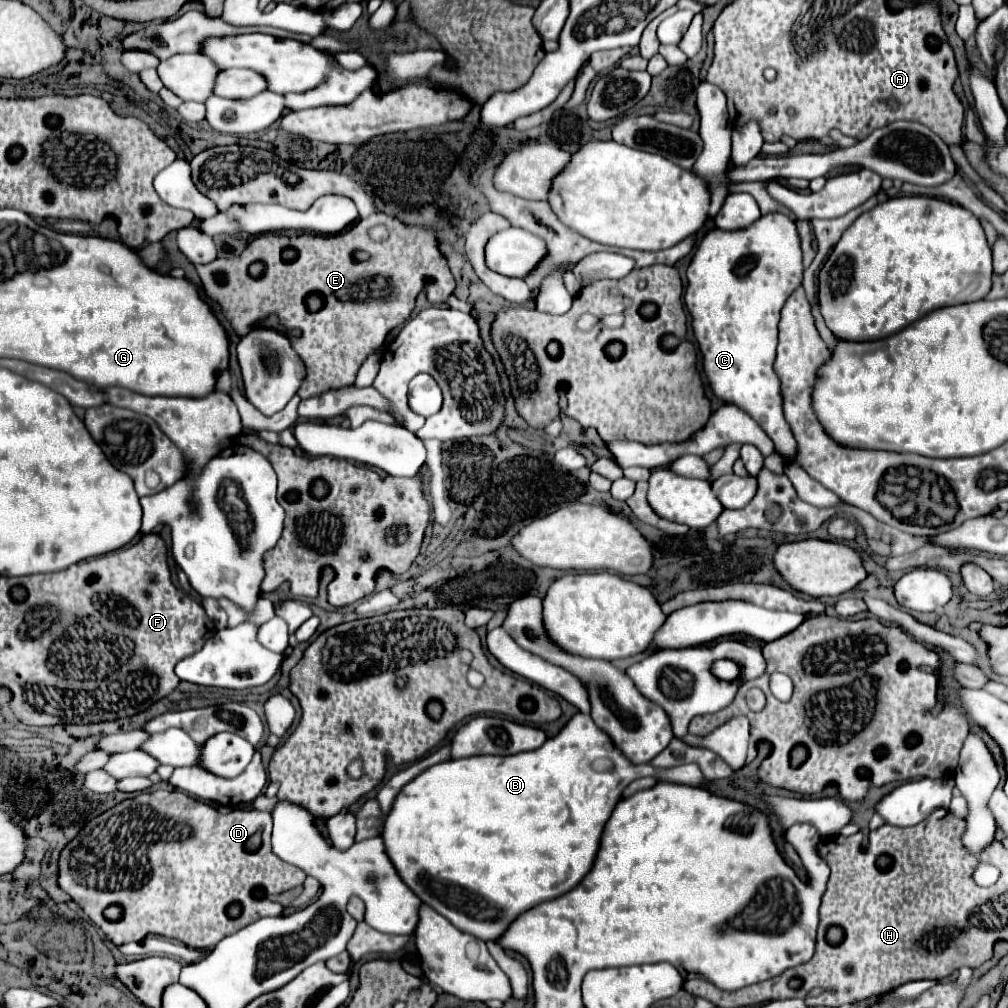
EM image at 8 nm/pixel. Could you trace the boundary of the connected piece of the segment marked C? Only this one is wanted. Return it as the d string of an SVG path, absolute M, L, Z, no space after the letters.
M774 212L770 216L762 216L750 228L744 230L722 232L714 228L698 244L694 258L688 266L686 278L688 288L684 294L684 304L692 316L692 330L702 352L702 366L710 390L722 402L734 404L746 414L750 414L772 438L776 452L790 462L796 454L796 440L782 414L780 380L772 364L776 358L780 310L792 288L798 288L802 284L802 252L796 234L796 224L788 216Z

